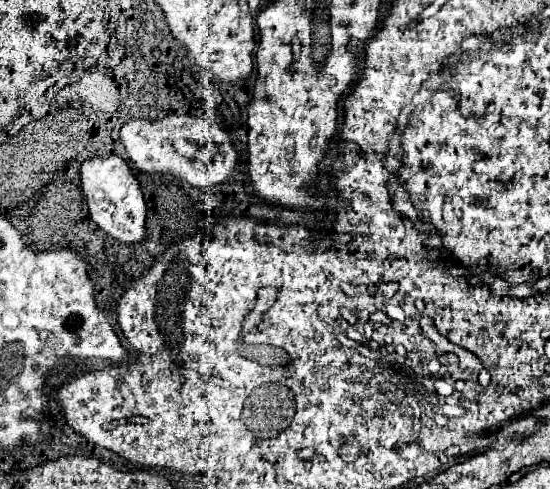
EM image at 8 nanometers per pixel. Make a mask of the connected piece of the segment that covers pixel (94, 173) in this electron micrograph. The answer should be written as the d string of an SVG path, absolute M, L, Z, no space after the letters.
M110 155L110 157L96 157L84 161L80 167L80 181L90 211L90 219L100 229L104 229L108 235L112 235L122 243L138 243L144 239L146 233L144 195L140 191L136 175L122 157Z

